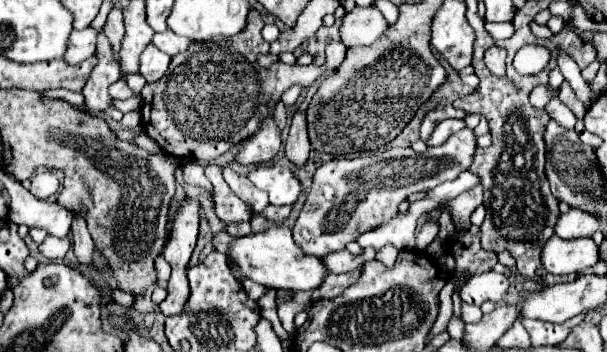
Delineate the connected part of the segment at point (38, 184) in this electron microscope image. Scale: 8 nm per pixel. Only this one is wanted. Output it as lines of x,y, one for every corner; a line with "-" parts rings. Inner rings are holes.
41,172
31,178
31,194
37,198
51,198
59,188
57,176
53,172

